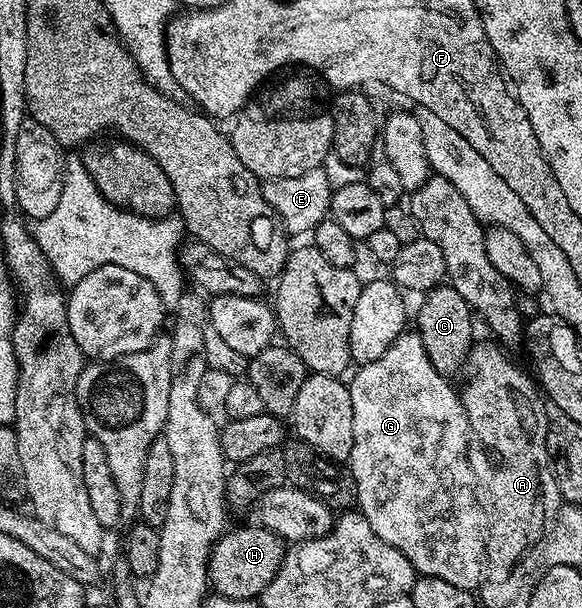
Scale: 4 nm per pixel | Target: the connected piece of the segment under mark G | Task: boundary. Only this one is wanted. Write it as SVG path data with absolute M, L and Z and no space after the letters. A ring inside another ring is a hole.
M407 329L402 335L385 349L382 357L377 361L362 364L359 371L352 379L349 379L351 388L351 400L353 401L353 453L349 460L349 478L355 483L355 501L360 515L373 525L373 533L381 537L381 541L389 541L393 549L405 553L405 557L415 566L420 576L428 579L440 579L449 581L449 585L457 585L457 589L465 589L474 592L483 581L483 573L487 562L487 537L485 534L485 520L483 511L475 497L475 474L471 471L469 457L467 456L467 414L463 408L463 401L458 390L451 388L452 380L448 376L437 373L433 369L433 361L425 353L425 345L421 341L418 330Z

